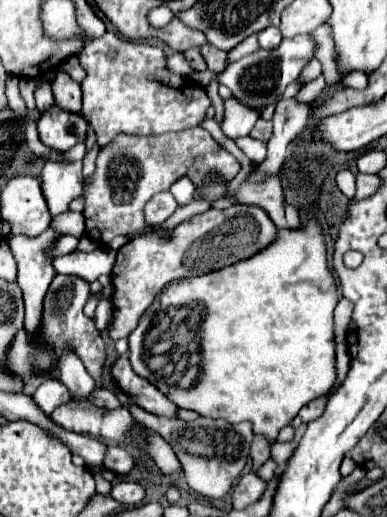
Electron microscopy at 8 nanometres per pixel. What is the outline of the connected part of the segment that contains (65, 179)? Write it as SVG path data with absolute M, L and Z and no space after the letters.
M47 161L41 173L41 187L47 199L51 217L69 211L69 203L83 195L81 161L77 163L53 163Z

